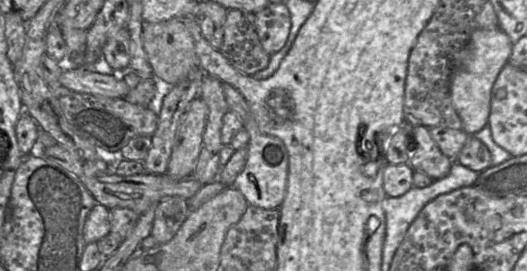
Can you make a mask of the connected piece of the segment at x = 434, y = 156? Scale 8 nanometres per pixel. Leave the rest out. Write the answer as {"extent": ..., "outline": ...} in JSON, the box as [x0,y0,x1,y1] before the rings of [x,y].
{"extent":[407,124,453,180],"outline":[[[421,124],[407,125],[412,142],[409,165],[414,171],[420,171],[433,180],[446,177],[450,172],[453,160],[440,151],[429,132],[429,128]]]}

